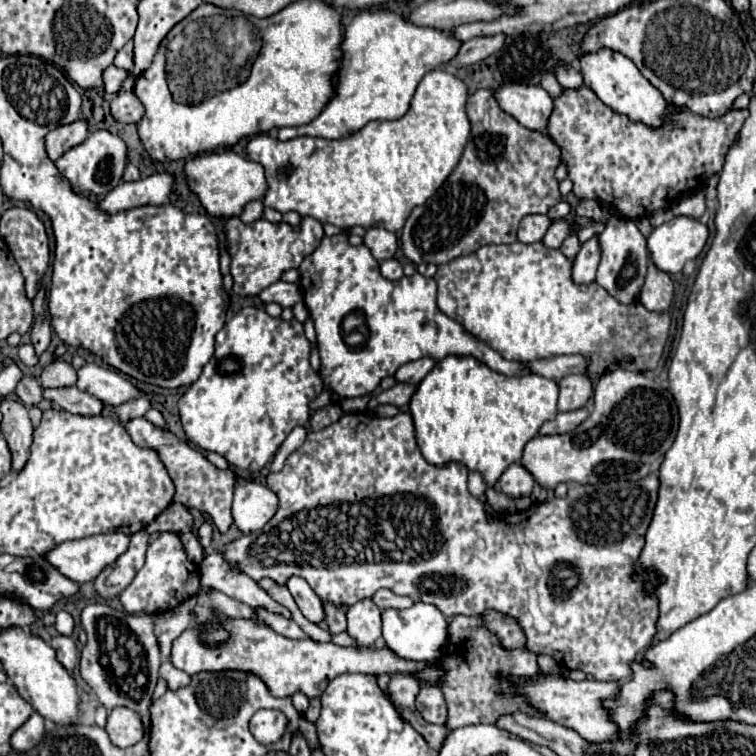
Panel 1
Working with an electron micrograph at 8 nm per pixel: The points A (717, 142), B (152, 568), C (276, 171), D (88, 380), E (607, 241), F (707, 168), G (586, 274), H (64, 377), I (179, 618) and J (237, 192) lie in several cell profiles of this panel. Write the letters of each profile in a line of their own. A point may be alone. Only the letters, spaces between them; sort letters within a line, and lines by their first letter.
A F
B
C
D
E
G
H
I
J

